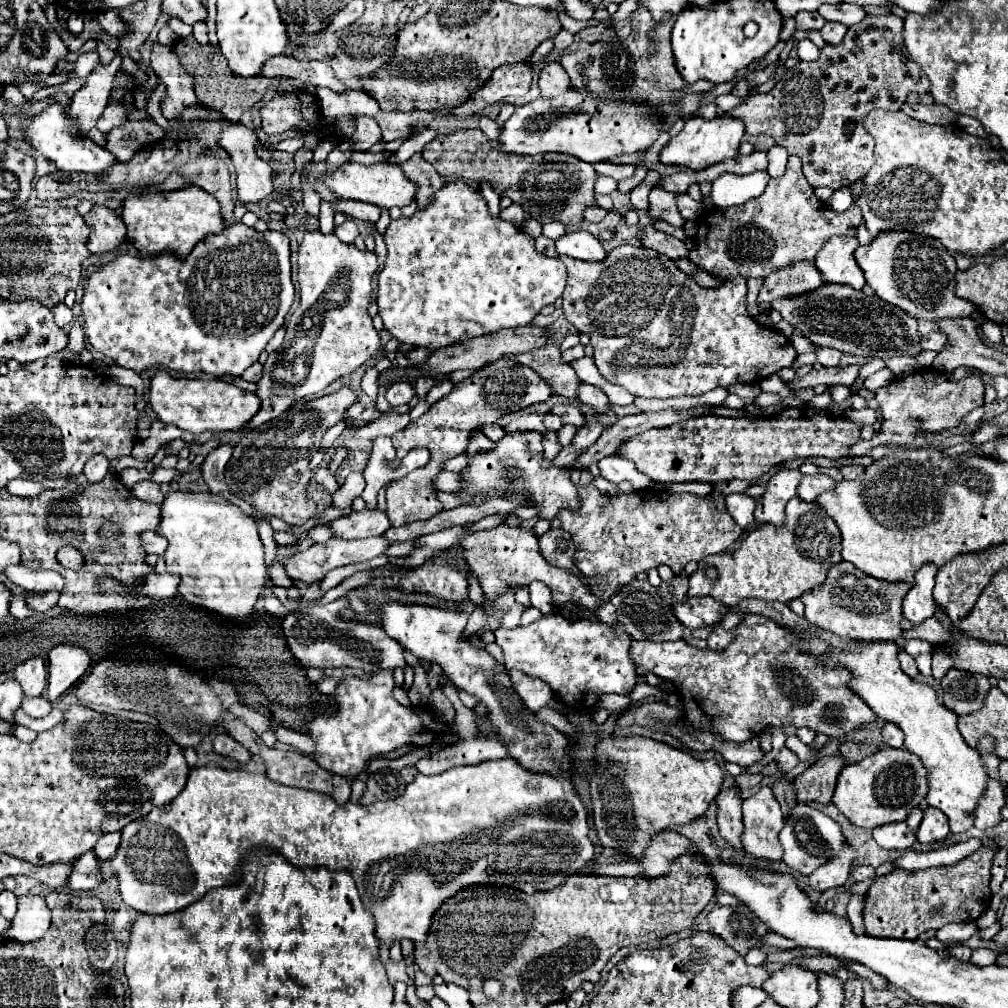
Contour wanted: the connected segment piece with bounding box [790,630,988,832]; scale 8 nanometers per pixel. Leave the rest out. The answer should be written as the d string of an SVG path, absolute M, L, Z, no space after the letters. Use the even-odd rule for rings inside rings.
M790 630L790 634L802 642L804 652L814 654L826 668L844 668L850 672L852 678L848 682L848 688L856 692L874 710L876 716L900 726L906 734L904 746L922 760L928 772L926 802L946 814L952 832L966 832L968 828L972 828L974 808L986 788L988 772L982 764L980 754L970 748L958 732L958 716L938 702L934 688L924 682L912 680L902 672L898 662L900 646L896 642L862 642L852 644L852 648L838 650L812 632Z

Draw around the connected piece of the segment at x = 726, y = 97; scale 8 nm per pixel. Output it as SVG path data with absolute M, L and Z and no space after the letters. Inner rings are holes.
M732 93L720 95L715 99L715 103L717 104L718 108L722 111L728 111L736 107L740 103L742 103L742 101L744 101L744 98L739 99Z

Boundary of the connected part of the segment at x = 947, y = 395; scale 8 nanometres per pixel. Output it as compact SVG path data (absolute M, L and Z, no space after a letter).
M922 368L912 378L892 380L888 386L878 388L874 394L882 414L882 428L874 432L871 440L860 440L850 447L850 452L854 456L867 455L878 445L912 442L914 422L920 422L922 432L942 432L956 428L970 410L984 404L984 382L978 376L970 376L964 380L950 380L946 374L934 368Z

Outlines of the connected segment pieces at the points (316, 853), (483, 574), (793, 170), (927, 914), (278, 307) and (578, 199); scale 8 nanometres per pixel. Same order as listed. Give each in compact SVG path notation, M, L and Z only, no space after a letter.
M512 758L488 760L488 762L482 762L476 766L456 766L456 768L442 772L442 774L436 774L436 776L418 774L416 780L406 786L406 792L400 798L390 800L390 802L376 802L372 806L352 804L352 802L348 802L346 806L338 806L332 800L332 796L328 796L328 794L304 790L304 788L294 788L294 786L284 786L280 782L270 780L268 774L262 774L262 772L252 774L252 772L242 770L242 768L226 770L226 768L220 768L218 764L208 762L204 766L196 766L190 770L184 790L176 796L176 800L172 800L172 804L156 806L150 814L146 814L146 816L142 816L142 818L134 820L122 828L122 840L120 840L120 846L116 850L116 856L110 860L110 868L112 868L114 876L118 878L118 888L120 888L122 900L130 908L134 908L138 912L146 912L146 914L168 914L168 912L176 912L176 910L190 906L192 902L200 900L212 888L234 884L238 880L238 874L240 874L242 856L246 854L246 850L250 850L254 846L272 848L272 850L284 854L298 868L324 864L330 870L350 870L354 880L356 880L356 886L358 886L358 892L362 896L364 906L376 918L376 936L382 938L388 946L392 944L392 940L402 940L402 938L410 938L414 942L424 942L426 932L428 932L430 922L432 922L432 914L436 912L436 908L446 898L454 896L460 888L476 886L476 884L498 884L498 886L514 886L526 894L534 894L538 890L550 890L556 884L564 882L564 874L584 872L586 864L594 856L594 846L588 840L588 814L586 814L586 808L582 806L582 802L578 798L578 792L574 790L570 774L562 772L558 778L552 778L548 774L532 774L524 768L518 768L518 764Z
M500 524L498 528L470 534L462 542L462 546L464 546L466 564L478 576L486 598L494 598L500 592L506 592L510 588L528 586L532 580L540 580L552 590L552 594L556 596L556 604L566 604L566 602L572 600L572 602L586 606L588 610L596 610L596 606L598 606L598 598L594 594L590 594L576 576L572 576L566 570L550 566L542 558L538 539L534 536L532 530L522 530L522 528L516 528L516 526Z
M790 156L786 174L772 178L758 198L752 198L742 206L704 210L696 218L696 248L690 250L690 258L706 272L724 280L732 280L734 276L764 278L796 262L812 264L830 236L856 236L860 222L862 214L856 204L846 212L834 212L828 204L820 202L802 174L800 158Z
M982 846L978 852L970 854L968 858L964 858L964 860L952 864L952 866L936 866L936 868L924 868L924 870L916 870L916 872L910 872L910 870L904 870L904 868L894 868L890 874L878 876L878 878L872 882L872 886L868 888L868 892L866 892L866 906L864 906L864 926L866 926L866 932L868 932L870 936L900 936L900 940L916 940L916 938L918 938L922 932L926 932L926 930L932 930L932 928L938 930L938 928L942 928L942 926L946 926L946 924L950 924L950 922L972 922L972 920L976 920L976 918L982 916L982 914L988 910L988 906L990 906L990 898L992 898L990 888L988 888L988 884L990 884L990 868L992 868L992 858L996 856L998 850L1000 850L1000 846L996 846L996 848L986 848L986 846Z
M234 222L224 226L218 234L210 234L204 240L200 240L192 252L186 258L180 258L172 252L168 254L160 254L160 256L150 256L150 258L142 258L142 256L130 256L130 254L118 254L112 262L100 266L86 284L86 290L82 294L82 312L84 312L84 332L86 332L86 340L90 340L90 346L100 350L102 354L106 354L108 358L112 358L118 366L124 368L132 368L136 372L142 372L144 368L152 368L152 366L166 366L172 370L180 370L180 372L206 372L212 376L222 376L222 374L232 374L232 376L240 376L248 366L252 366L260 352L266 348L266 344L270 342L272 334L276 332L276 328L280 328L284 324L284 318L290 310L294 302L294 286L290 280L290 240L284 232L274 232L274 230L266 230L266 232L258 232L242 222Z
M464 129L436 138L432 144L428 144L428 148L424 148L422 156L446 180L488 180L498 194L504 194L512 202L522 204L522 208L542 224L558 220L566 226L576 226L584 218L582 210L586 206L596 206L592 200L596 170L592 164L582 162L570 154L520 156L506 154L500 148L500 140L488 140L480 129Z

